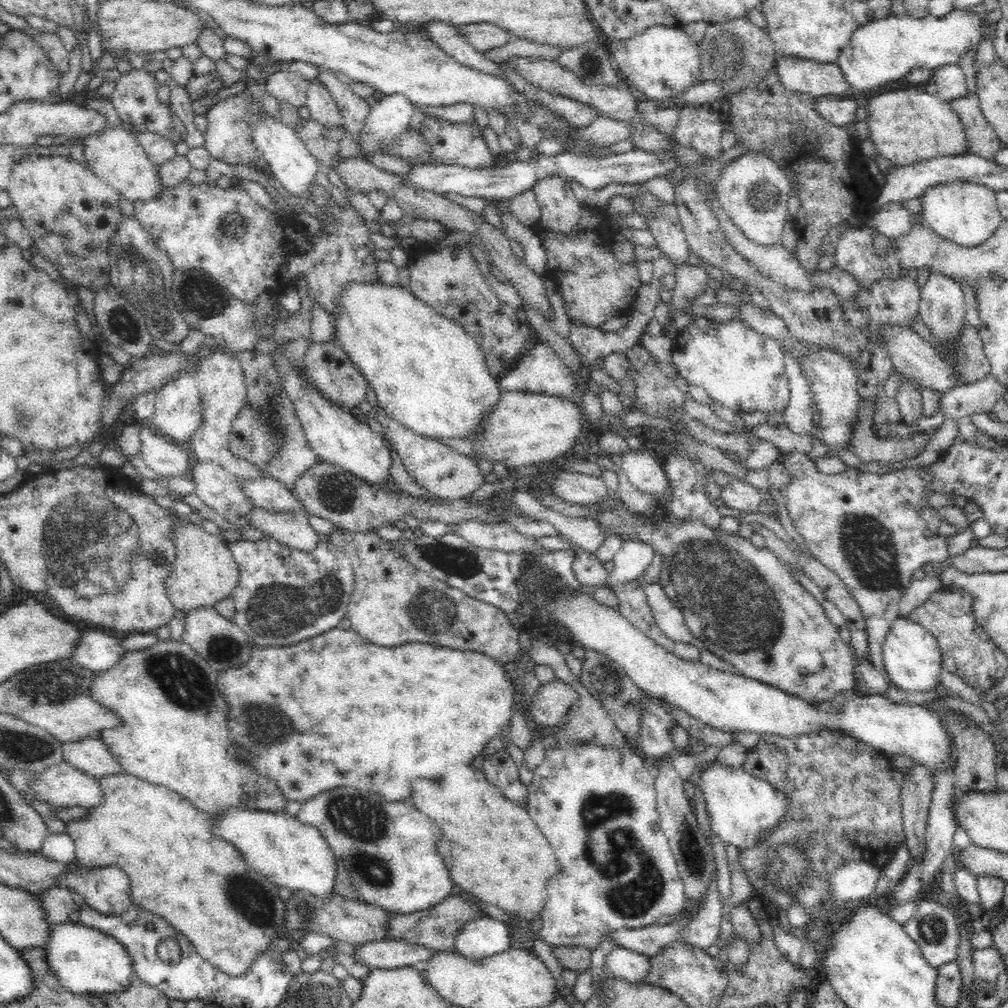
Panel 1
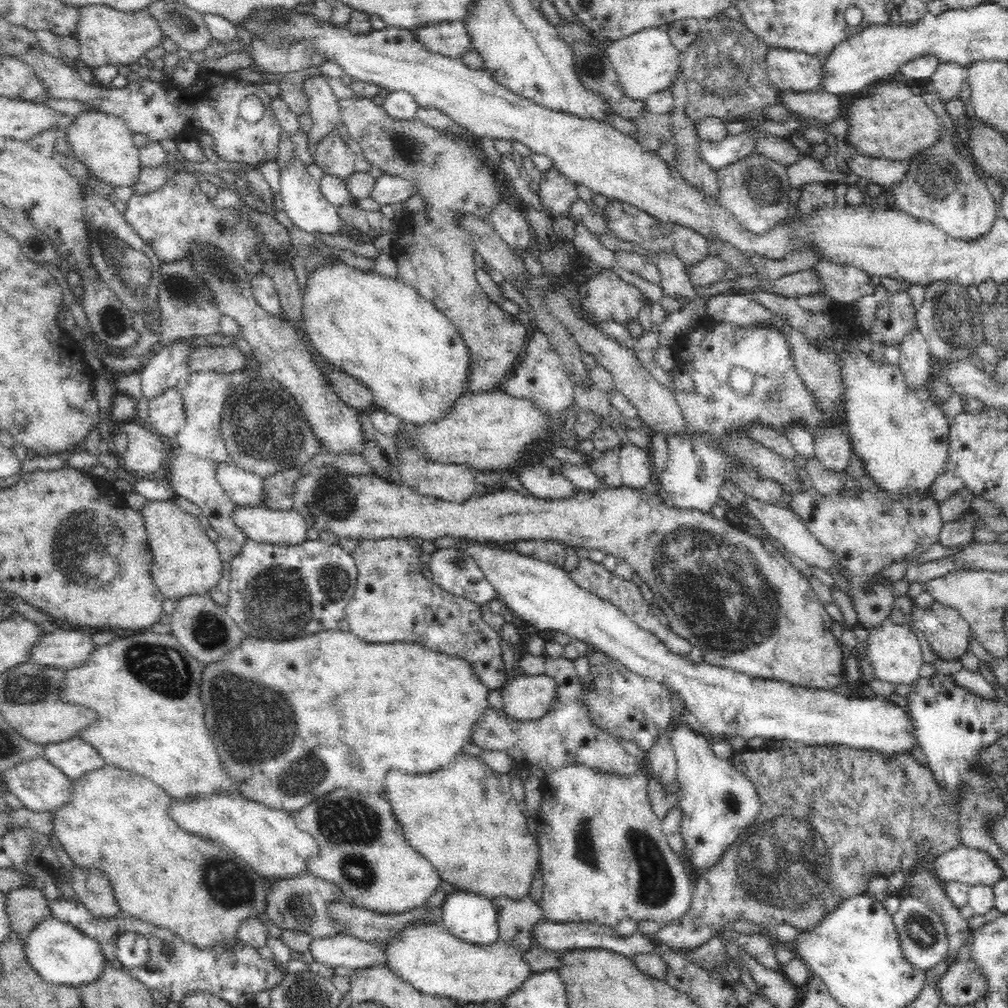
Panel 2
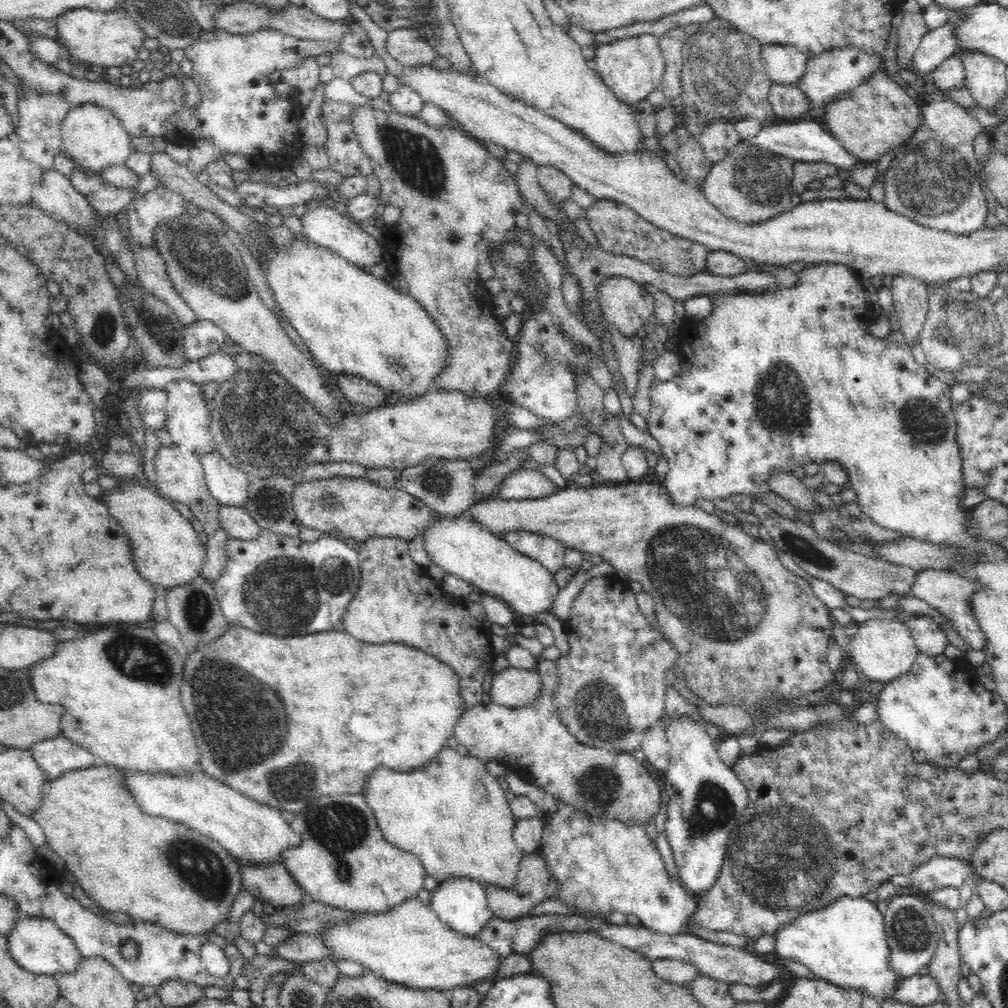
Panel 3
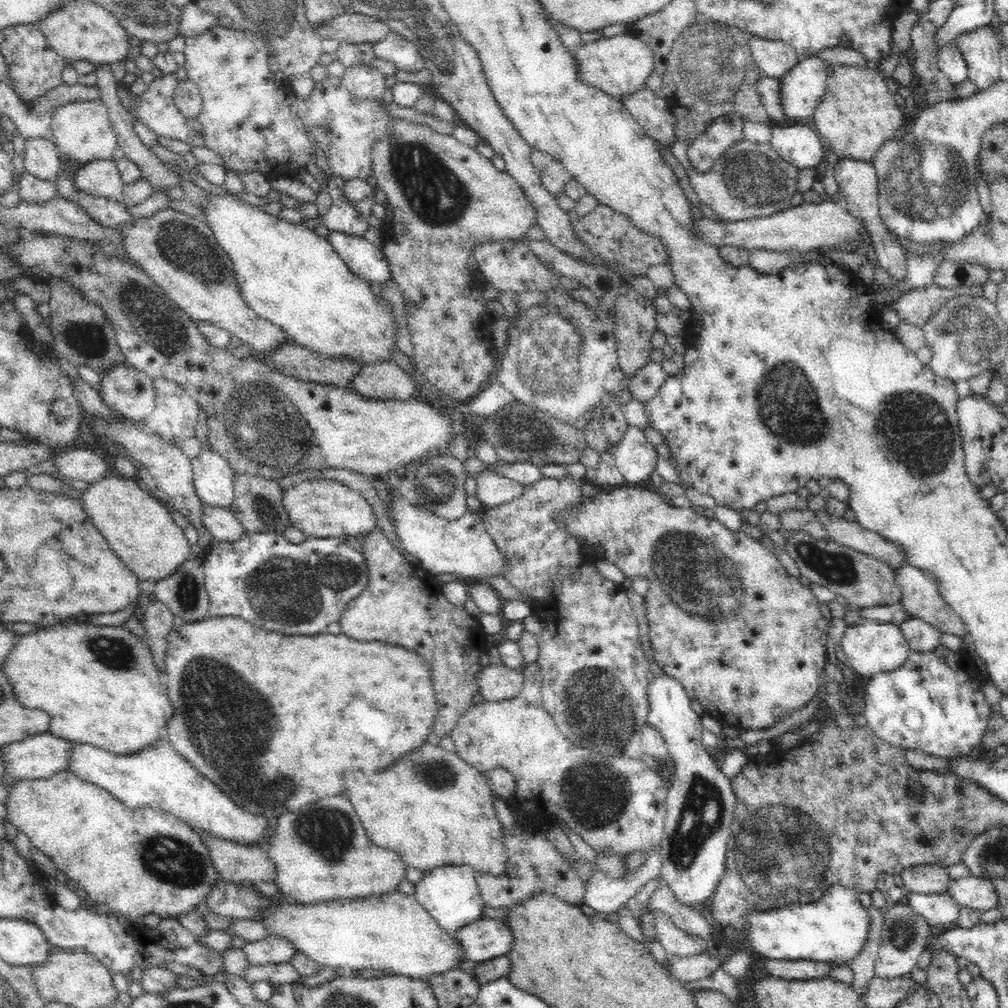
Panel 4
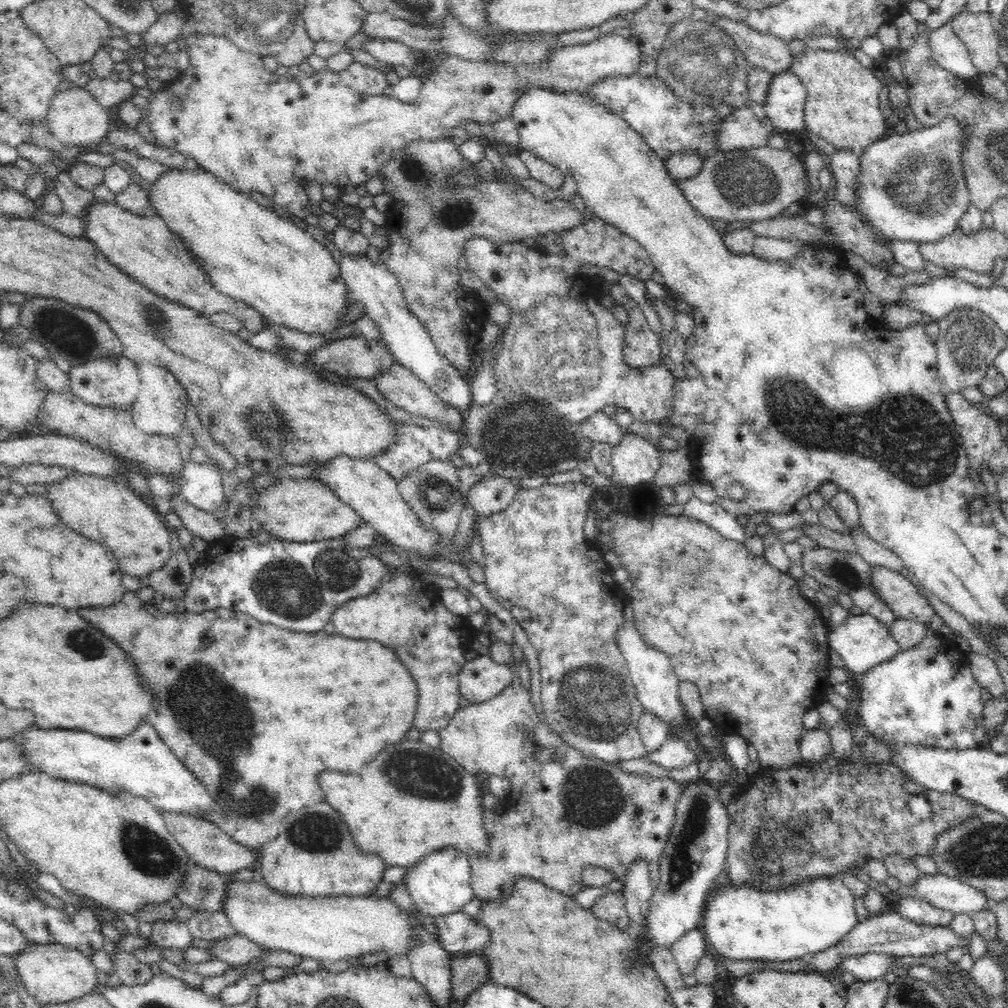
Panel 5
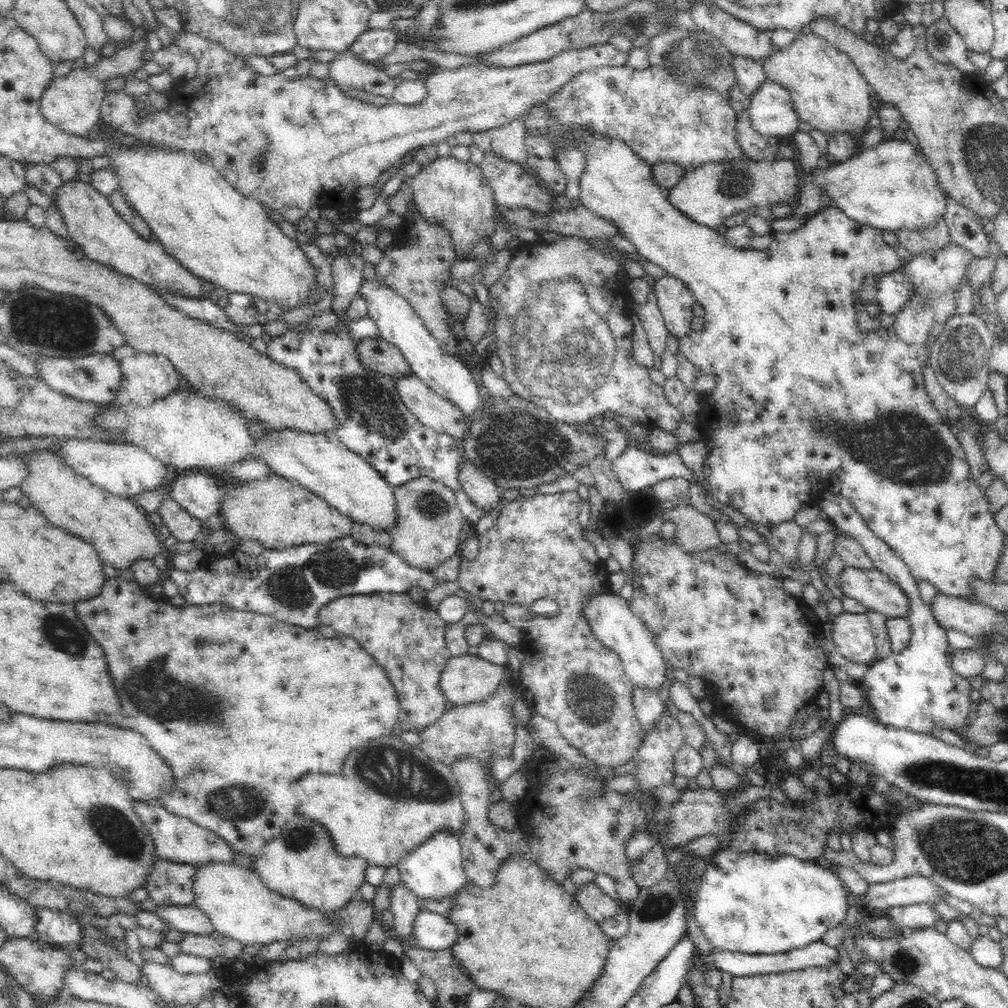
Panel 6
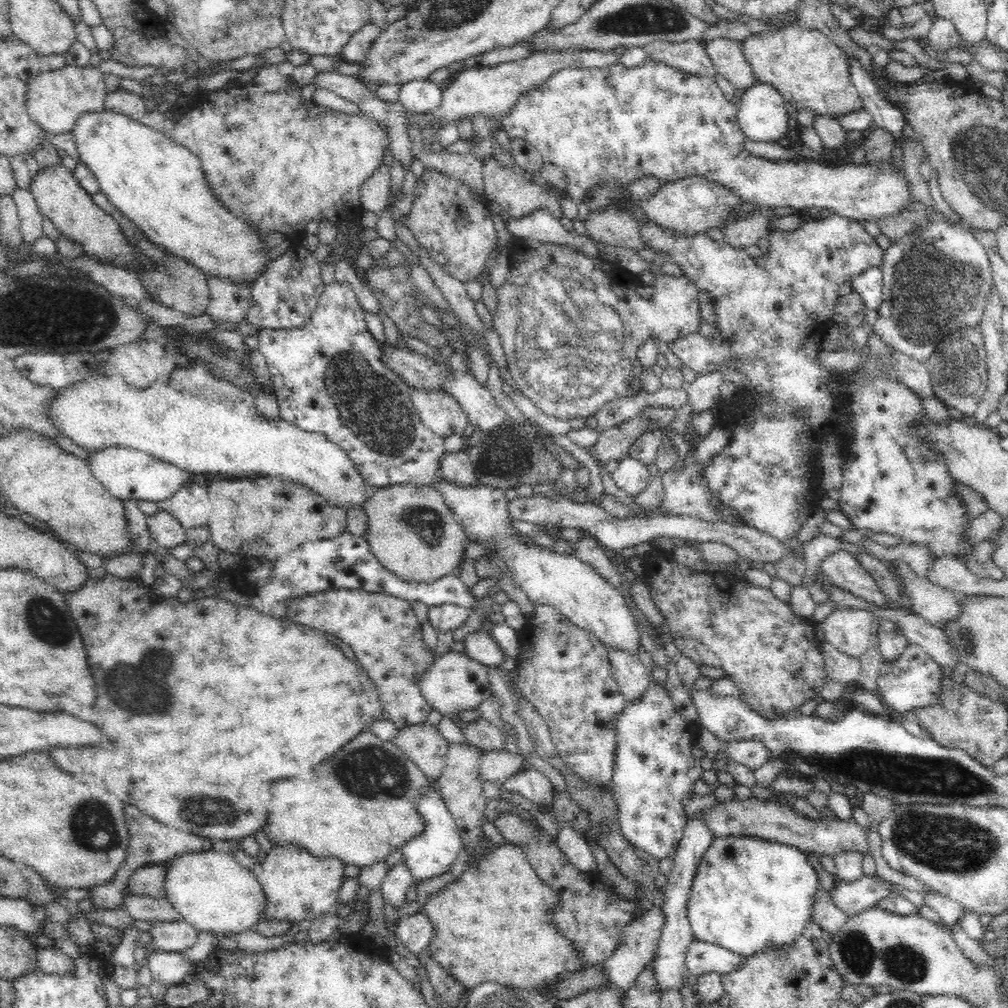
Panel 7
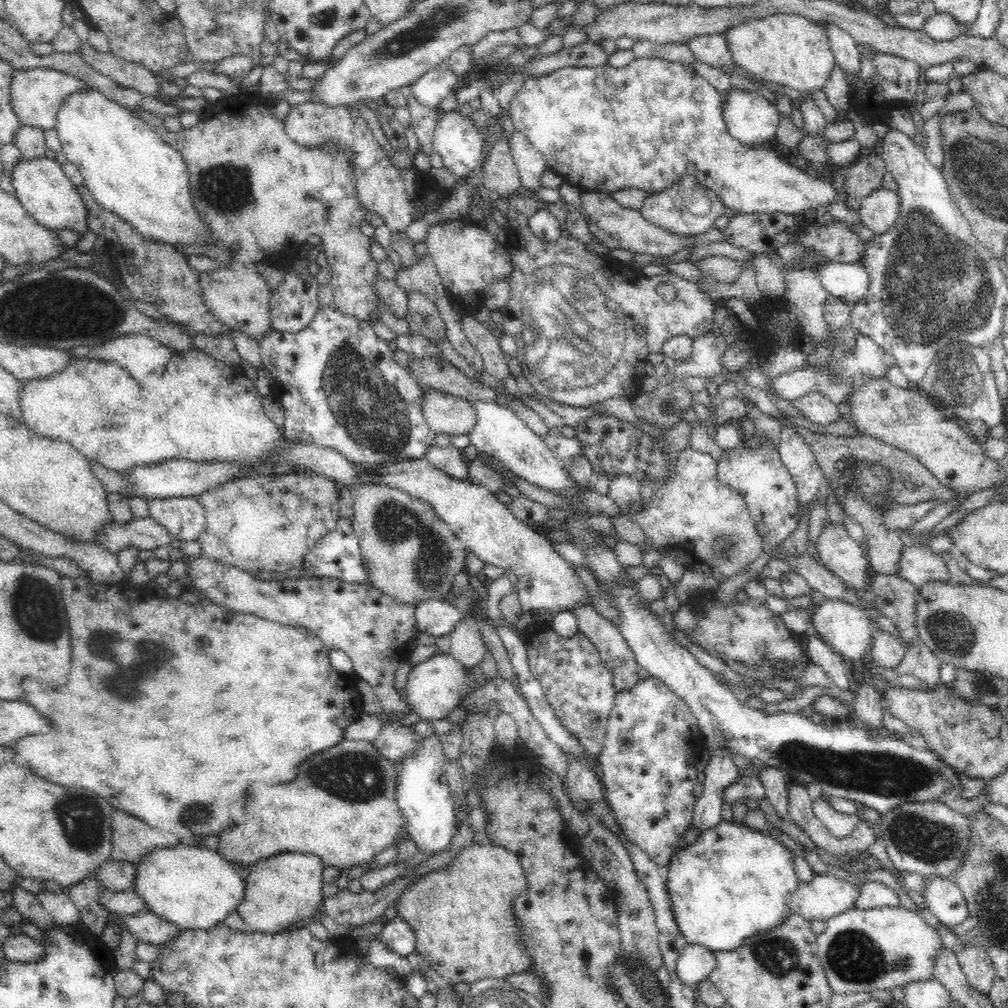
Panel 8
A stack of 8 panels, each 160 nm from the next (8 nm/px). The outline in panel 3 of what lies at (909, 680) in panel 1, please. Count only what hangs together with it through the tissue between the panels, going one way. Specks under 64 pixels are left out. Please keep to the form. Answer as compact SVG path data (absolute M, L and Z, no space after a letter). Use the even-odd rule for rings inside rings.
M869 619L859 623L856 634L849 641L847 658L854 662L856 671L861 673L867 682L892 682L908 675L919 655L910 629L902 619Z

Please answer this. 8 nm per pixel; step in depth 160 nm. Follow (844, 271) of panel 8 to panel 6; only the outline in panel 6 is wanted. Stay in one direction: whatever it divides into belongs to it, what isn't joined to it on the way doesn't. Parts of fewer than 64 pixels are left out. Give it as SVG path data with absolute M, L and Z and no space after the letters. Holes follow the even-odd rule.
M892 271L879 275L877 283L877 304L882 314L896 315L906 304L911 303L913 288L911 280L903 272Z

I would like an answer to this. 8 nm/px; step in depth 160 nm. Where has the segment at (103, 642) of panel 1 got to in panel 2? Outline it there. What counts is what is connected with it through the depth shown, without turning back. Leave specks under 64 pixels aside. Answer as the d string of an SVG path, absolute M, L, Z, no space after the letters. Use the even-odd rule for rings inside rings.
M57 628L39 636L39 642L31 648L30 662L44 667L72 670L86 664L95 646L90 635L80 630Z

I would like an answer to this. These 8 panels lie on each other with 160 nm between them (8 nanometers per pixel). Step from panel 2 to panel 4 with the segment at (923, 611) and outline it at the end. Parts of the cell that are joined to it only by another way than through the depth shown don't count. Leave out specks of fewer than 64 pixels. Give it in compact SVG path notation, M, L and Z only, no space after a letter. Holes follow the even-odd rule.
M908 618L899 627L912 651L928 652L940 646L941 632L927 621Z

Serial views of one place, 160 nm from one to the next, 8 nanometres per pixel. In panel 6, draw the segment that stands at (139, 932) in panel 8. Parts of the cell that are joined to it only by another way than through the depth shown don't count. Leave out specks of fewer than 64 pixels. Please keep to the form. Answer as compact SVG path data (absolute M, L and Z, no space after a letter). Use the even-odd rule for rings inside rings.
M216 932L211 936L198 936L184 933L182 938L178 940L177 945L184 954L199 956L208 960L220 955L230 959L232 962L240 956L245 946L240 942L222 937L222 935Z

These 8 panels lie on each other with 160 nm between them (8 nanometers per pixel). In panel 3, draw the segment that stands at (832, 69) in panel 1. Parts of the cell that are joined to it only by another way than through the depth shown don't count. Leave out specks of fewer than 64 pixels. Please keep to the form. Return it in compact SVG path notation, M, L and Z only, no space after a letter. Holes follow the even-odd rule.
M763 45L761 62L773 83L796 85L807 66L807 56L788 45Z

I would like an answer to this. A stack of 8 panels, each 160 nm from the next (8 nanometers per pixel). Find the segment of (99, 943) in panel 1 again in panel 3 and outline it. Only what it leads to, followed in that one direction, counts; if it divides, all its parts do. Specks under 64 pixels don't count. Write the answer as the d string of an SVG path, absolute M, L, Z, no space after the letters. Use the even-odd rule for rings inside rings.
M26 917L16 922L14 930L7 935L8 938L8 952L10 956L28 972L39 975L67 975L78 971L82 956L76 942L72 938L64 935L62 931L56 926L52 920L40 919L36 917Z

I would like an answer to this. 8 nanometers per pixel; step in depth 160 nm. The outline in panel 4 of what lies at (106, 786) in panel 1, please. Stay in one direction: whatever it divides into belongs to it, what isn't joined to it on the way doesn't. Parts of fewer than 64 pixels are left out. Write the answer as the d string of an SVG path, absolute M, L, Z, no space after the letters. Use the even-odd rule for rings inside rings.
M64 770L50 778L19 779L8 792L5 806L9 821L28 836L31 846L46 854L58 870L66 873L71 886L96 903L106 903L112 913L124 916L130 925L136 925L136 919L146 914L171 918L190 912L198 902L204 902L211 888L221 880L211 852L190 824L160 809L128 808L108 791L82 780L75 772Z

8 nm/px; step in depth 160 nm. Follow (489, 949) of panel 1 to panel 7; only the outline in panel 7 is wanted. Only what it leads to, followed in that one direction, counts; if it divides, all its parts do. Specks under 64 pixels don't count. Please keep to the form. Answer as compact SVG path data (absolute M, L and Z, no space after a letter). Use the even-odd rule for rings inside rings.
M436 782L436 788L432 788L426 795L420 796L419 803L416 804L416 810L420 816L423 816L424 830L414 839L403 844L401 850L403 853L404 864L408 871L412 873L415 882L422 882L434 876L444 874L450 870L452 862L456 860L458 850L463 847L463 840L458 832L455 820L445 806L444 800L439 790L439 784Z

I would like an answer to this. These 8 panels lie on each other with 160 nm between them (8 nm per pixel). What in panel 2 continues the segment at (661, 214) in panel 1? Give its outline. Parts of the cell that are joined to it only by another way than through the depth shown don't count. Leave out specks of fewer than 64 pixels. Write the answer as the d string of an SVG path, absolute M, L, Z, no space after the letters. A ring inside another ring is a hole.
M659 253L657 268L661 274L659 286L663 290L663 296L687 296L693 298L696 288L690 282L684 263L678 259L678 253Z

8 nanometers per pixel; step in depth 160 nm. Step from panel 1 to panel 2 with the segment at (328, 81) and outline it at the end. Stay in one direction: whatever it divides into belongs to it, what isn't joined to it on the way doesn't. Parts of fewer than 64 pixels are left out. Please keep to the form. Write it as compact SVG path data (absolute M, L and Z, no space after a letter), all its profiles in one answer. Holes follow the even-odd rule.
M352 97L338 100L341 120L348 132L359 142L363 155L373 166L379 166L383 175L400 176L414 182L418 190L413 196L428 200L428 208L412 214L406 220L406 226L412 232L404 232L400 236L400 244L396 244L396 262L398 262L397 279L415 288L418 294L430 301L436 308L456 326L463 336L471 355L471 376L467 384L470 392L492 391L501 388L506 376L522 356L531 327L522 324L517 316L504 312L502 307L491 301L476 281L476 264L474 263L475 244L468 230L457 224L459 217L474 215L486 221L494 208L505 200L505 192L500 183L498 170L491 162L490 154L478 156L472 144L465 138L454 139L444 135L443 131L426 126L414 117L412 120L401 121L386 114L386 111L368 97Z

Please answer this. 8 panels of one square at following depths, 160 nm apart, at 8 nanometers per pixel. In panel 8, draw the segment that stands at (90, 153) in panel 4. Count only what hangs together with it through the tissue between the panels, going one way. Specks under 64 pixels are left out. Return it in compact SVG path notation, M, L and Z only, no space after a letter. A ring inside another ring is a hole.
M42 67L19 69L11 82L12 110L24 125L50 130L56 126L58 112L65 103L64 99L67 99L68 95L90 90L87 81L65 72Z

